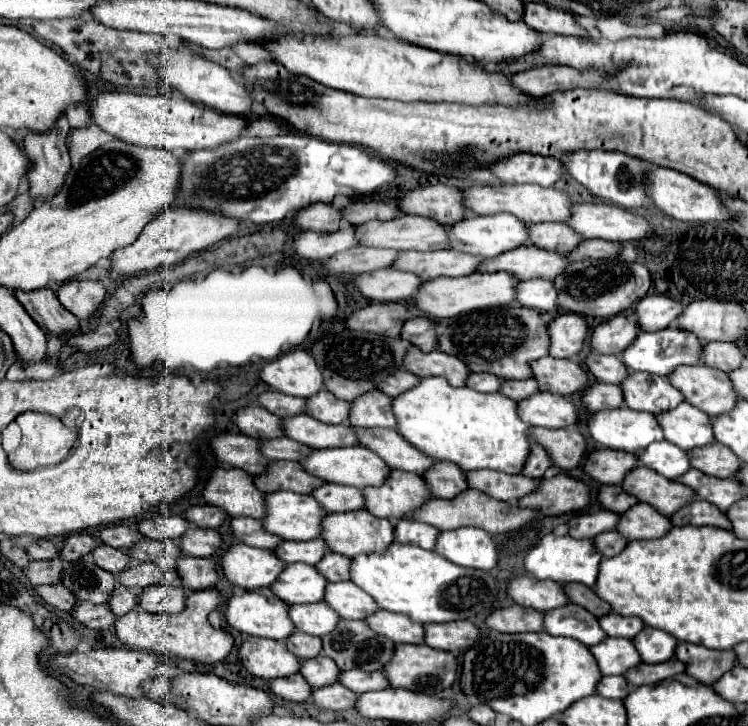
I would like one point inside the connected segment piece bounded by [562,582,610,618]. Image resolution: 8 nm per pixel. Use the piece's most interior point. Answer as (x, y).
(577, 594)

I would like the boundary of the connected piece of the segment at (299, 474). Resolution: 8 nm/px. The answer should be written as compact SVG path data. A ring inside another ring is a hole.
M270 462L264 474L258 474L254 478L254 486L260 492L278 492L278 490L290 490L296 494L310 494L314 488L322 486L324 480L310 476L308 472L302 470L298 462Z

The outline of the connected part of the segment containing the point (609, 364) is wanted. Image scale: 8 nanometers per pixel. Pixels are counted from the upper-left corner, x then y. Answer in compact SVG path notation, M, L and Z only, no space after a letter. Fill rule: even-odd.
M588 354L584 360L584 368L598 380L606 384L620 384L622 378L628 374L626 366L622 366L620 358L604 356L604 354Z

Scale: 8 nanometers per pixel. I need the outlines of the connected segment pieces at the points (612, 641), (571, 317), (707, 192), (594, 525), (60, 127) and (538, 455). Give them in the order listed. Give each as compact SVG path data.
M604 638L596 646L590 646L590 652L594 654L602 676L624 674L642 662L628 638Z
M558 314L548 324L550 348L548 354L554 358L570 358L576 356L588 338L588 324L578 314Z
M652 168L648 172L648 196L652 202L668 216L682 222L724 222L730 220L730 212L726 212L722 204L722 194L712 186L706 186L682 172L670 168Z
M600 510L596 514L578 514L568 520L568 534L572 538L594 538L600 532L614 530L618 522L618 514L610 514L608 510Z
M62 116L58 124L54 126L54 130L50 130L50 134L26 134L24 138L24 152L32 160L28 182L30 182L30 198L34 202L46 202L54 198L54 194L58 194L58 190L62 188L66 180L66 174L70 170L70 156L68 156L68 146L66 146L68 132L70 132L68 120L66 116Z
M532 444L530 446L530 454L524 462L524 468L522 468L522 474L528 476L528 478L542 478L542 474L546 472L546 468L550 466L550 458L546 454L546 450L542 450L538 444Z

